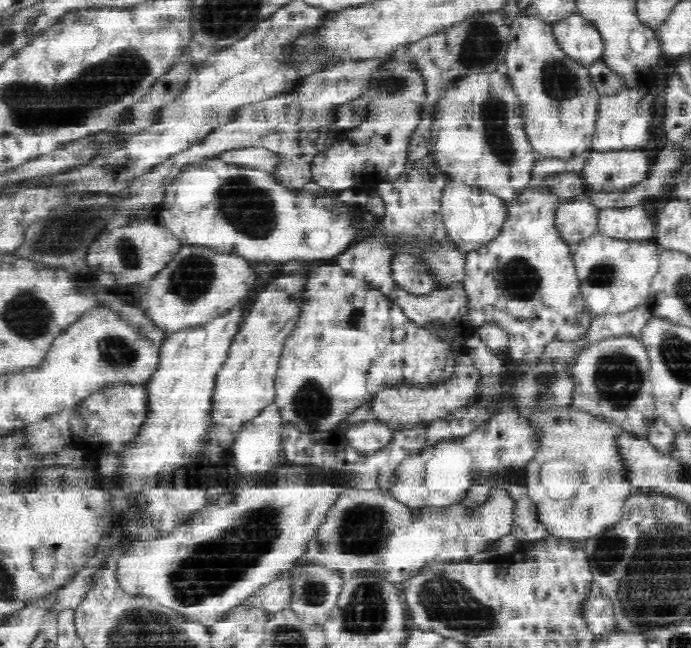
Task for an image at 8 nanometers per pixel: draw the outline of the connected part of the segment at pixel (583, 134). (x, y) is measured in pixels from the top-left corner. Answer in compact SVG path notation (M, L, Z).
M532 15L516 17L511 24L504 69L520 97L522 116L526 122L526 132L530 136L532 148L535 148L541 156L570 156L582 152L584 148L590 148L599 115L601 96L593 83L590 68L568 57L562 50L554 29L554 21L550 22Z

